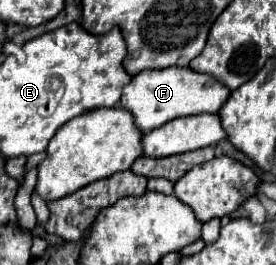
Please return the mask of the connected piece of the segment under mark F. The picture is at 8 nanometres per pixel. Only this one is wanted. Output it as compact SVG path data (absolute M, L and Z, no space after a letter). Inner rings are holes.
M169 67L163 71L141 71L135 75L125 87L119 105L127 109L133 115L135 125L149 133L161 125L165 125L171 119L187 117L187 115L201 115L201 113L217 113L221 105L229 97L229 89L219 81L215 81L211 75L195 73L189 67Z

